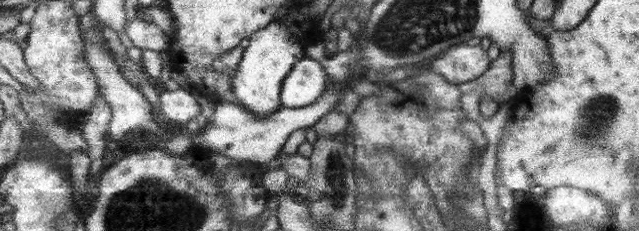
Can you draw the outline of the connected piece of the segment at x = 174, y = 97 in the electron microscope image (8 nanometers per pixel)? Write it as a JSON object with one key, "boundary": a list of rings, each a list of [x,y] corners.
{"boundary":[[[183,87],[174,91],[167,90],[160,97],[163,114],[177,123],[189,123],[203,113],[203,105],[195,97],[195,92]]]}

